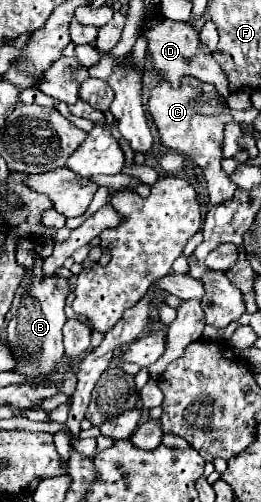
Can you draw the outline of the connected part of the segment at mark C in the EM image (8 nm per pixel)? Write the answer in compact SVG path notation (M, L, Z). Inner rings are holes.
M184 77L178 89L172 89L166 83L166 93L160 95L160 83L150 91L148 99L148 113L152 115L160 134L160 141L168 149L176 153L184 153L196 165L202 167L206 183L208 183L208 197L210 205L218 205L224 199L230 199L236 191L232 185L230 175L222 169L222 141L224 141L224 127L228 123L228 103L224 97L216 93L216 87L202 83L194 77Z

